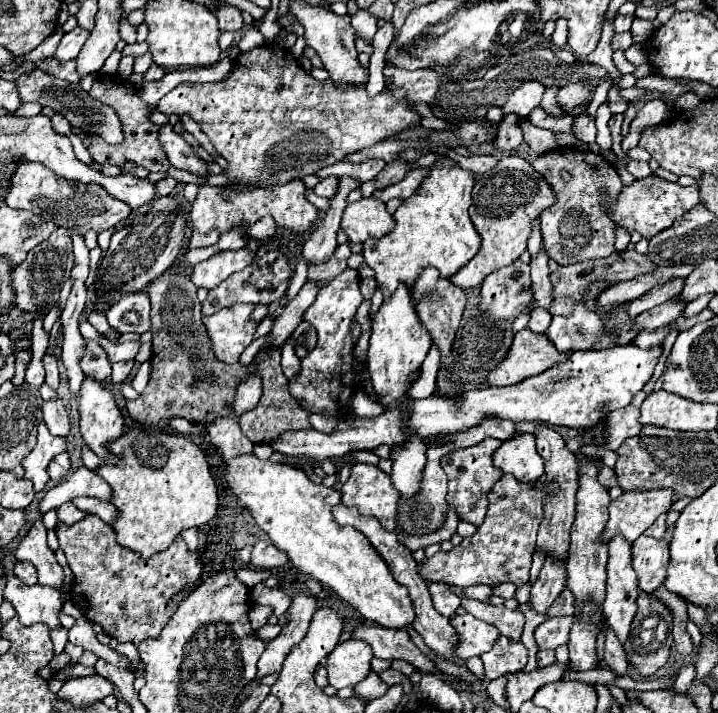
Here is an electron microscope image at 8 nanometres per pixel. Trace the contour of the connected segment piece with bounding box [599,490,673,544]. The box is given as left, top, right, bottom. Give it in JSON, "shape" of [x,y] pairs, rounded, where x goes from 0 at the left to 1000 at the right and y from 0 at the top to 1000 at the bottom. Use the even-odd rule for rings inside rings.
{"shape":[[[935,687],[868,690],[851,704],[848,729],[834,757],[845,763],[854,752],[870,752],[882,763],[918,721],[932,715],[935,704]]]}

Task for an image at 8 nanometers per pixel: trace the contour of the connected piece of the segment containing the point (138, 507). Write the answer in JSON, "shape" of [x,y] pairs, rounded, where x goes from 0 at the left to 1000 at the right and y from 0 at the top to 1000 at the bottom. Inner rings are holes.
{"shape":[[[188,597],[180,600],[166,617],[155,620],[152,628],[155,634],[171,640],[171,645],[166,651],[141,651],[138,668],[143,668],[149,679],[157,684],[155,707],[160,707],[169,718],[169,724],[157,732],[157,743],[169,766],[191,774],[194,780],[213,780],[216,774],[233,769],[252,749],[252,743],[288,735],[302,721],[305,693],[288,640],[274,623],[269,623],[258,612],[224,600]]]}

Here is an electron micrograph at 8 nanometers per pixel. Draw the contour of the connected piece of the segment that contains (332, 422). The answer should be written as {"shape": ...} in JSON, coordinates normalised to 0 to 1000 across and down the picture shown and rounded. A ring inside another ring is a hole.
{"shape":[[[433,581],[430,590],[436,602],[453,607],[462,607],[467,604],[474,590],[472,588],[472,585],[455,586],[448,581]]]}

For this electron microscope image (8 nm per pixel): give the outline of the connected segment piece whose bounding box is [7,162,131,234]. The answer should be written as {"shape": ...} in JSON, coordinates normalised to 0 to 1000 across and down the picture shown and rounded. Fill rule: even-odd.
{"shape":[[[26,227],[21,236],[21,247],[15,247],[15,264],[10,272],[10,289],[15,292],[38,292],[52,300],[74,300],[77,314],[88,320],[102,320],[107,317],[113,328],[118,328],[124,320],[132,325],[143,325],[171,306],[180,303],[182,292],[174,283],[166,283],[155,278],[143,264],[135,258],[113,258],[113,255],[99,255],[68,236],[57,230],[40,230],[40,227]]]}

